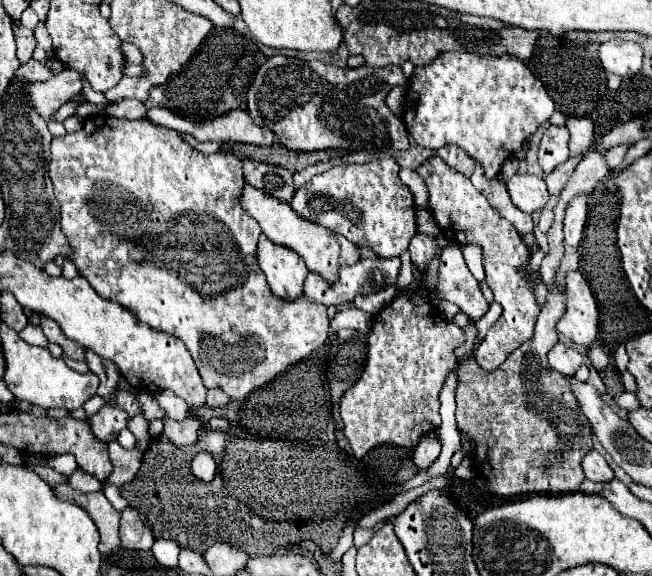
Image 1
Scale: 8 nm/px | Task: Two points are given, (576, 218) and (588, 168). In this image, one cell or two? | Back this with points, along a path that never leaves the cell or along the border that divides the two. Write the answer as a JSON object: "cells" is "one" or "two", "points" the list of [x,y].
{"cells":"two","points":[[564,246],[563,225],[569,203],[577,195],[590,196]]}

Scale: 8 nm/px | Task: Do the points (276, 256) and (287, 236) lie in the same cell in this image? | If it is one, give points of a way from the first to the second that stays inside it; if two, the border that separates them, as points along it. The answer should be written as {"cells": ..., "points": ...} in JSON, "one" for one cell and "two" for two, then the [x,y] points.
{"cells":"two","points":[[262,234],[267,236],[273,243],[288,247],[292,252],[295,252],[305,262],[310,272]]}

